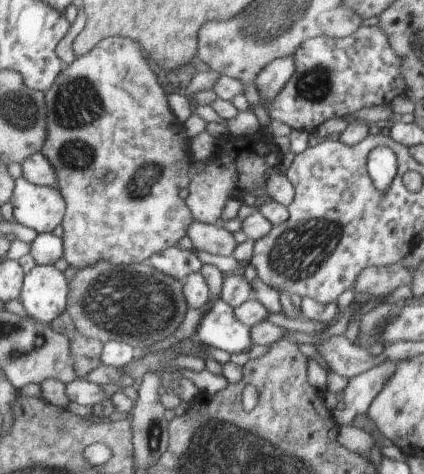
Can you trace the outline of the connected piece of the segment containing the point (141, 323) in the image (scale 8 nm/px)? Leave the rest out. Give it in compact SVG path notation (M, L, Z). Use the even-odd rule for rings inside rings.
M101 261L95 266L77 270L68 286L66 312L70 314L75 328L81 335L97 338L104 345L116 340L129 343L137 350L154 346L164 338L170 338L178 330L188 310L187 301L183 296L182 281L155 270L148 263L117 266L109 261Z

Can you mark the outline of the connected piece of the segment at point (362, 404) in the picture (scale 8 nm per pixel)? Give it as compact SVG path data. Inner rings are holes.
M382 362L367 372L348 380L348 386L341 394L344 400L344 410L336 410L333 415L339 424L351 424L358 414L367 414L384 384L396 372L397 362Z

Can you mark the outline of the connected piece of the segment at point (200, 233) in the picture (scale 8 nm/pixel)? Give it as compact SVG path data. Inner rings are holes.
M193 221L186 234L196 250L203 250L208 254L230 257L237 247L233 234L220 224Z

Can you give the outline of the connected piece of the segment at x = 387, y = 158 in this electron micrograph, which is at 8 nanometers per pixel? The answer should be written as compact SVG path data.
M388 146L372 148L368 154L367 170L370 179L374 182L374 188L386 192L398 170L398 158L394 150Z

